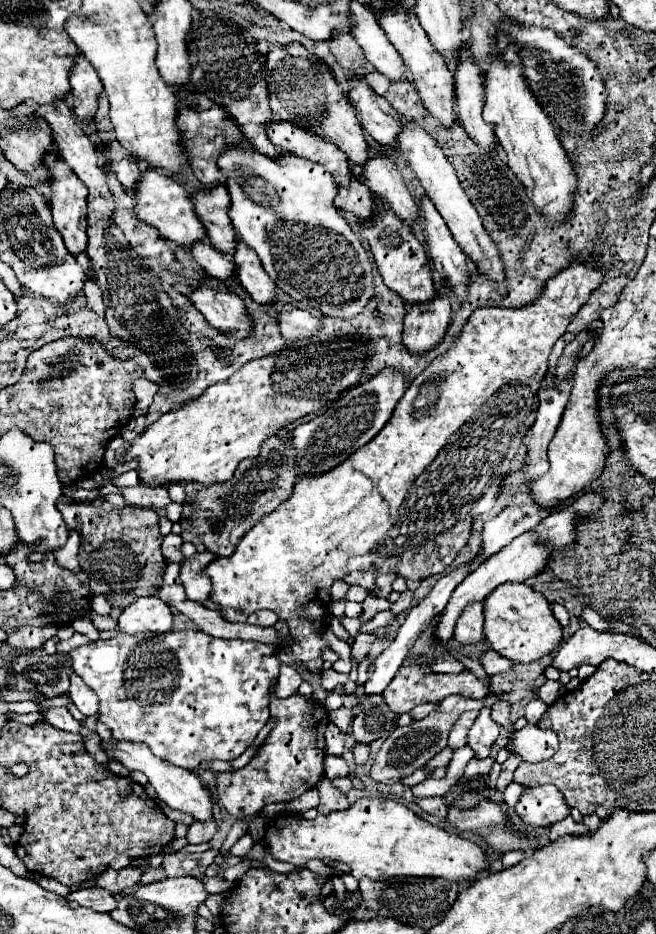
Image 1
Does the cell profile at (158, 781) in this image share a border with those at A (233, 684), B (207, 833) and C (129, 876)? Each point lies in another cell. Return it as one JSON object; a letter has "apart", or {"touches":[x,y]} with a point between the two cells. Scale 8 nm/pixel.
{"A":{"touches":[154,753]},"B":{"touches":[204,821]},"C":"apart"}

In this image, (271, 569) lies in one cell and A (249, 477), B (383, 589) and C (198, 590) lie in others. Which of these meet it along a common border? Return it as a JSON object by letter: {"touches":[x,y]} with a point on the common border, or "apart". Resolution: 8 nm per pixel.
{"A":{"touches":[259,521]},"B":{"touches":[374,581]},"C":{"touches":[209,577]}}

